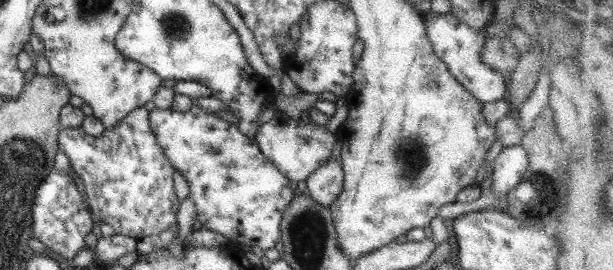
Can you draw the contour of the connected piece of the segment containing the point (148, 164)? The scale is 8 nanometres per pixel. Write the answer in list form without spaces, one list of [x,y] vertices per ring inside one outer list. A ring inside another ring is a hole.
[[[144,107],[136,108],[129,114],[126,114],[117,125],[110,129],[104,129],[99,136],[83,134],[82,128],[61,127],[57,135],[57,145],[71,164],[73,172],[79,176],[83,184],[83,194],[87,196],[85,205],[98,223],[109,225],[114,234],[129,236],[134,238],[135,242],[159,234],[167,230],[175,222],[180,202],[173,191],[173,172],[175,169],[165,158],[163,150],[157,146],[149,119],[148,111]]]

